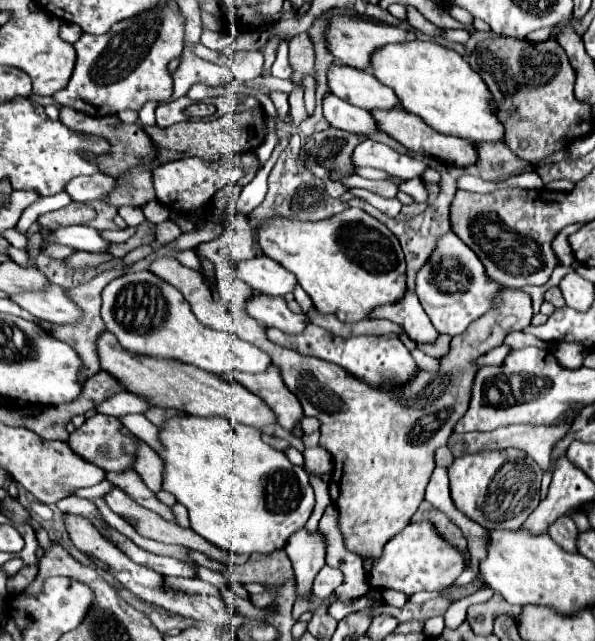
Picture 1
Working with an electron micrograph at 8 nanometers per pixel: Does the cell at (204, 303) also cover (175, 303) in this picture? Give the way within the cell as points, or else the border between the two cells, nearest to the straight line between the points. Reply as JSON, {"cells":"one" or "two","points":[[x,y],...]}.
{"cells":"two","points":[[162,279],[174,284],[174,287],[177,287],[184,294],[184,299],[190,303],[190,307],[200,323],[216,329]]}

